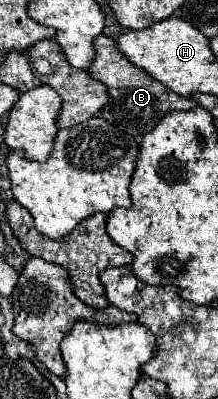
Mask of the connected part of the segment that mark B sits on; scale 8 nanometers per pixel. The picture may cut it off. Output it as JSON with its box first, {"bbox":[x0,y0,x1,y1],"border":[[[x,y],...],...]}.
{"bbox":[89,35,199,135],"border":[[[99,35],[95,39],[95,51],[97,51],[97,57],[93,65],[89,67],[89,73],[93,79],[99,79],[101,83],[105,83],[111,95],[111,101],[101,109],[101,117],[117,125],[119,129],[131,135],[143,135],[143,133],[149,133],[169,111],[189,111],[199,105],[195,99],[181,97],[175,91],[167,89],[161,81],[155,81],[145,69],[131,65],[131,61],[127,61],[127,57],[119,53],[117,41],[113,37]]]}

